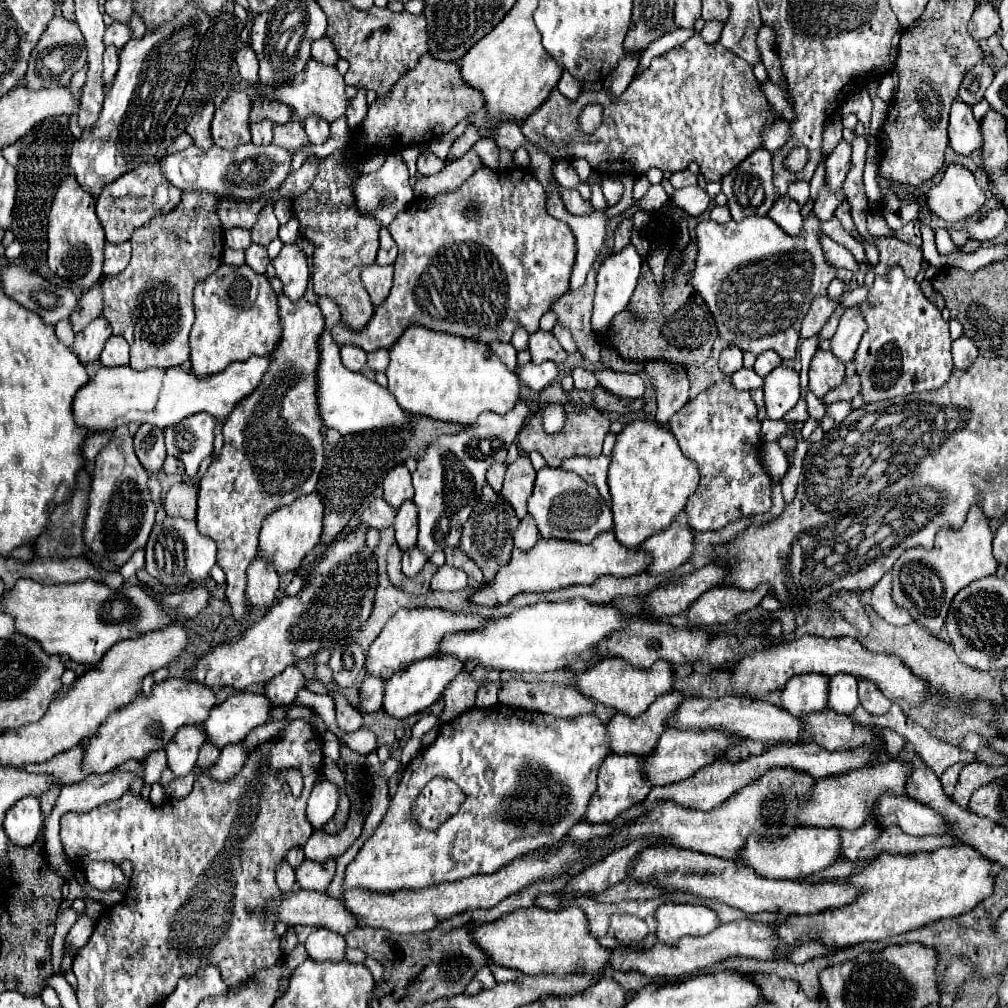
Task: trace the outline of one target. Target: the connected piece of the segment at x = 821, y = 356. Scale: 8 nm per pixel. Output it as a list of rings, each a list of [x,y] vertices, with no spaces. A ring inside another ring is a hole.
[[[817,350],[809,366],[809,388],[817,398],[823,398],[843,382],[843,374],[845,366],[839,364],[829,350]]]

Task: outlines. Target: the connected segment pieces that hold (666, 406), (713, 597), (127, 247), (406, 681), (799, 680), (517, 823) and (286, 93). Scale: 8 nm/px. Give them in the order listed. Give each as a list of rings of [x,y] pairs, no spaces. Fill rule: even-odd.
[[[647,362],[644,371],[650,377],[655,396],[657,396],[657,416],[655,416],[655,420],[661,426],[665,426],[669,422],[669,418],[687,404],[687,400],[689,400],[689,380],[685,376],[685,378],[673,382],[663,364]]]
[[[715,586],[689,606],[689,612],[687,612],[689,628],[707,628],[707,626],[727,624],[739,614],[755,608],[767,592],[769,588],[739,590],[739,588]]]
[[[121,242],[121,244],[105,244],[105,262],[103,262],[103,274],[119,274],[131,258],[131,244]]]
[[[435,656],[435,658],[417,660],[415,664],[407,666],[403,672],[397,672],[385,682],[383,710],[397,720],[403,720],[417,712],[427,710],[431,704],[435,704],[441,698],[441,692],[461,672],[461,668],[463,664],[459,664],[459,660],[451,660],[451,656]]]
[[[805,674],[789,680],[781,692],[783,710],[793,716],[803,716],[811,712],[821,712],[827,708],[829,696],[829,676]]]
[[[495,704],[493,708],[485,710],[467,710],[459,718],[445,722],[437,740],[431,746],[421,748],[405,768],[403,780],[383,822],[357,852],[355,860],[347,866],[341,894],[347,890],[369,890],[379,894],[393,894],[401,890],[419,892],[441,882],[463,880],[475,874],[493,874],[517,856],[525,856],[543,846],[553,846],[555,842],[563,840],[577,822],[583,820],[587,800],[595,792],[599,764],[605,760],[605,756],[605,724],[595,714],[557,718],[551,714],[509,708],[503,704]],[[435,776],[453,780],[465,794],[465,802],[461,804],[459,812],[443,822],[437,830],[423,830],[409,820],[411,804],[425,784]]]
[[[313,58],[307,62],[307,66],[293,80],[289,80],[285,84],[279,84],[279,86],[265,86],[265,84],[257,82],[255,88],[263,98],[279,100],[279,102],[291,106],[293,112],[299,114],[301,120],[309,114],[319,114],[325,120],[333,122],[341,116],[345,116],[345,110],[347,110],[347,104],[349,104],[349,98],[345,96],[345,82],[343,82],[343,76],[337,72],[337,68],[335,66],[325,66],[325,64],[321,64]]]

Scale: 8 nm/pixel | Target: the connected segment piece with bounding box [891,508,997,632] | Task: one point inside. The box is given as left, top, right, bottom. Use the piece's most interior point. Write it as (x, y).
(924, 583)

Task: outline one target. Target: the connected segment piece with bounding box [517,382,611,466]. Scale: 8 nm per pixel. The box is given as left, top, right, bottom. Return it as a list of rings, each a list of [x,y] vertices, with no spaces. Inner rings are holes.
[[[553,382],[549,384],[543,392],[541,392],[541,404],[545,402],[559,402],[565,406],[567,410],[567,424],[565,428],[559,432],[559,434],[547,434],[543,430],[543,424],[541,424],[541,418],[539,414],[535,414],[529,424],[523,428],[523,432],[519,434],[519,446],[529,454],[533,450],[537,450],[549,466],[559,466],[563,458],[571,458],[571,456],[589,456],[589,458],[595,458],[601,454],[601,448],[603,448],[603,440],[605,436],[609,434],[609,426],[611,426],[611,420],[607,418],[605,412],[593,408],[593,406],[587,406],[587,408],[581,408],[581,406],[575,406],[571,400],[569,400],[569,392],[565,392],[561,388],[559,382]]]

